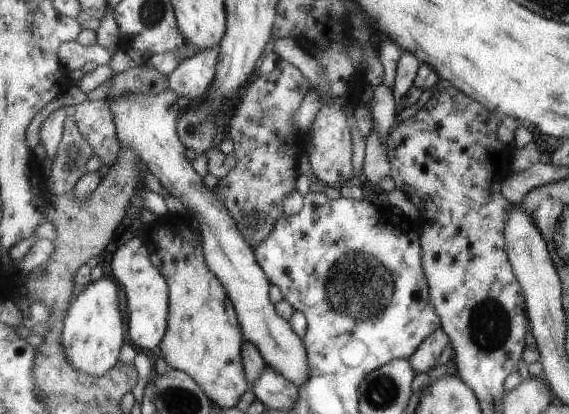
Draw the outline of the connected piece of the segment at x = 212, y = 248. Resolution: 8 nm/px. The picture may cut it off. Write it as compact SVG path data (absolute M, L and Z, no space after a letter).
M171 89L161 93L133 93L108 99L109 107L115 115L117 133L121 145L139 153L147 170L159 180L173 199L179 199L186 214L196 217L199 233L202 235L204 254L209 269L217 275L232 298L240 317L244 338L257 345L269 367L275 368L283 377L303 387L311 377L309 355L303 338L293 331L293 325L276 309L269 299L271 282L262 268L253 246L239 231L238 221L233 219L229 208L207 187L203 177L195 171L187 157L187 148L177 131L179 117L179 96Z

